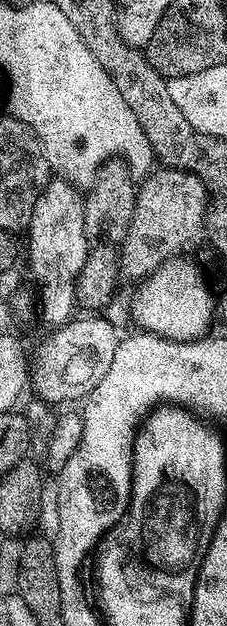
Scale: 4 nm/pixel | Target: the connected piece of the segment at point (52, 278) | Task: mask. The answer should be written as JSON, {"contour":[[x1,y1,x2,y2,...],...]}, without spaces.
{"contour":[[55,177,48,182,47,187,37,197,37,205,33,205,33,217,25,232,25,259,31,262,31,275,39,282,39,295,43,303,51,311,63,311,67,302,72,302,75,294,75,282,81,271,81,265,85,265,85,257,89,250,89,236,85,225,85,213,83,212,84,196,75,183,63,177]]}

